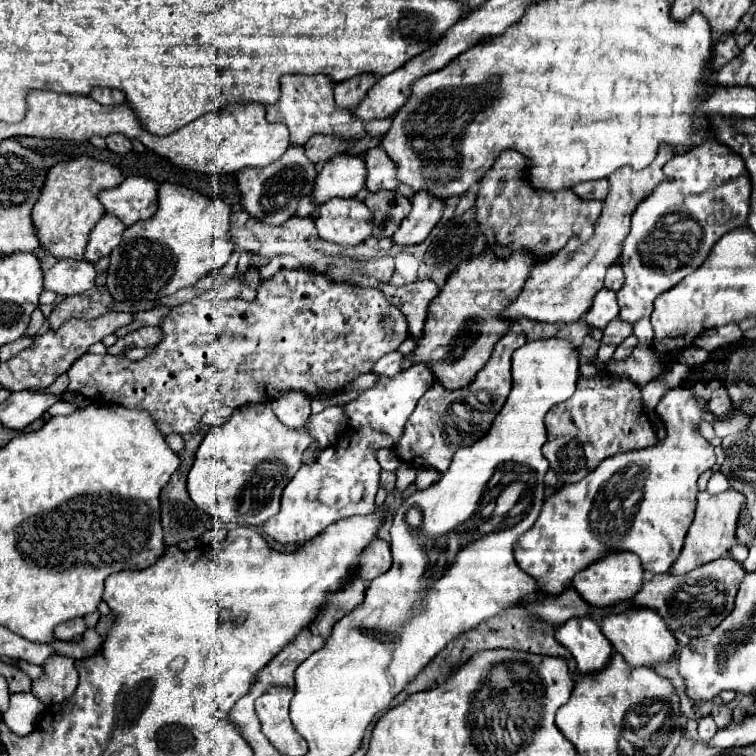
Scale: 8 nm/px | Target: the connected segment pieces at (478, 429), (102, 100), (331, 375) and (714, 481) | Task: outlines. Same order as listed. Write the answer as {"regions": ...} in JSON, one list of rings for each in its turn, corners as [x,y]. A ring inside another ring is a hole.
{"regions":[[[[512,322],[504,332],[504,336],[500,338],[500,342],[496,342],[490,360],[476,374],[470,386],[460,388],[456,392],[448,392],[440,386],[440,382],[434,382],[434,386],[424,392],[414,412],[410,414],[404,428],[404,436],[394,448],[396,456],[402,462],[410,464],[412,468],[434,468],[438,472],[446,472],[458,448],[478,442],[490,430],[492,420],[504,406],[512,388],[510,356],[524,342],[526,342],[526,336],[522,326],[518,322]]],[[[108,88],[92,90],[90,98],[96,100],[98,104],[104,104],[104,106],[116,106],[116,104],[124,102],[124,94],[120,94],[120,90],[108,90]]],[[[298,268],[278,270],[260,290],[262,292],[256,290],[256,298],[250,302],[218,300],[210,298],[210,294],[202,294],[172,308],[158,324],[162,330],[160,344],[142,360],[84,354],[84,358],[78,358],[68,370],[68,392],[80,392],[96,402],[108,400],[126,408],[146,410],[154,416],[160,432],[188,434],[198,430],[202,414],[208,408],[218,410],[222,404],[240,408],[254,402],[270,402],[290,390],[300,390],[308,396],[334,394],[360,374],[370,372],[378,358],[396,350],[408,338],[404,314],[374,288],[352,288],[320,272]]],[[[720,471],[715,472],[708,484],[707,484],[707,491],[712,494],[716,495],[721,492],[724,492],[730,487],[728,477],[724,474],[722,474]]]]}

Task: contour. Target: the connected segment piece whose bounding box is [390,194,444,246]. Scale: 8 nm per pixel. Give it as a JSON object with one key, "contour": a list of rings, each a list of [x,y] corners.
{"contour":[[[418,194],[412,198],[412,212],[402,220],[400,228],[392,234],[392,244],[410,246],[426,240],[430,230],[442,218],[444,202],[436,202],[430,194]]]}

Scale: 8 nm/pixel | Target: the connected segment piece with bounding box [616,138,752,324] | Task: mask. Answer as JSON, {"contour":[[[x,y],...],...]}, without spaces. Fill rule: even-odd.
{"contour":[[[708,138],[704,144],[692,148],[686,154],[676,154],[666,166],[664,174],[668,176],[666,182],[658,184],[644,202],[640,202],[632,214],[630,234],[622,242],[622,270],[624,270],[624,284],[616,292],[616,300],[620,306],[620,320],[634,324],[636,320],[650,318],[654,310],[654,301],[662,292],[676,286],[682,278],[692,274],[710,254],[712,246],[734,228],[748,226],[750,214],[750,174],[742,162],[742,158],[728,150],[726,146],[718,144],[714,138]],[[720,212],[728,212],[730,220],[726,224],[714,224],[714,216]]]}

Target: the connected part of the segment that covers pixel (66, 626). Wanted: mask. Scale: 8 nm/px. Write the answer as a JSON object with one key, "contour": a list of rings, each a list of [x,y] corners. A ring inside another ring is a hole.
{"contour":[[[74,618],[74,620],[68,620],[68,622],[60,624],[60,626],[56,626],[54,638],[58,638],[58,640],[74,640],[76,636],[80,636],[84,632],[86,632],[84,620],[82,618]]]}

